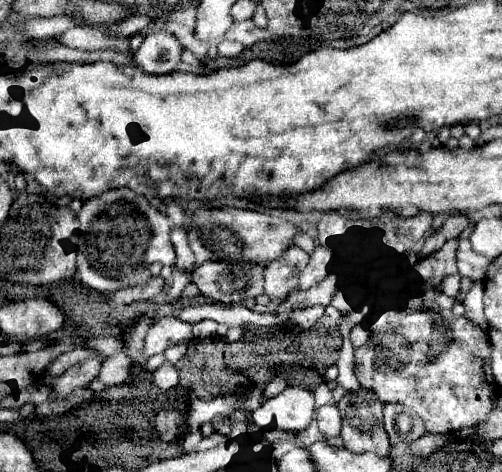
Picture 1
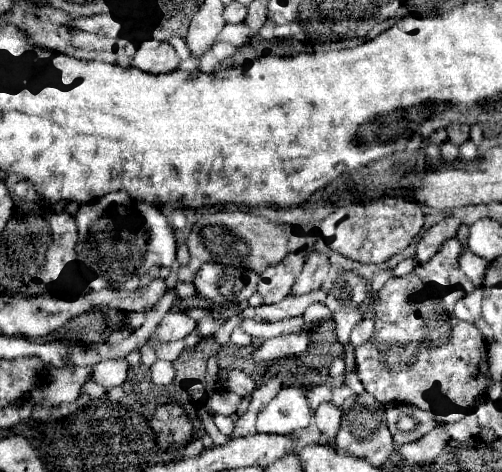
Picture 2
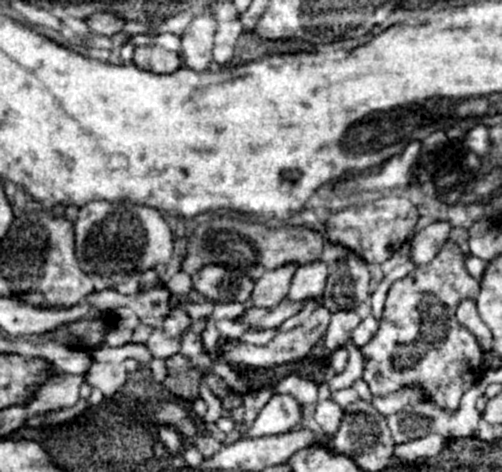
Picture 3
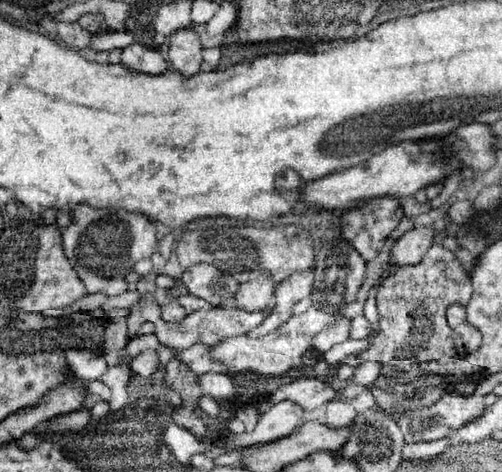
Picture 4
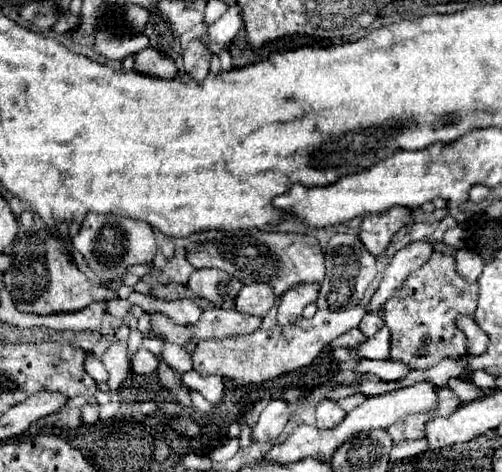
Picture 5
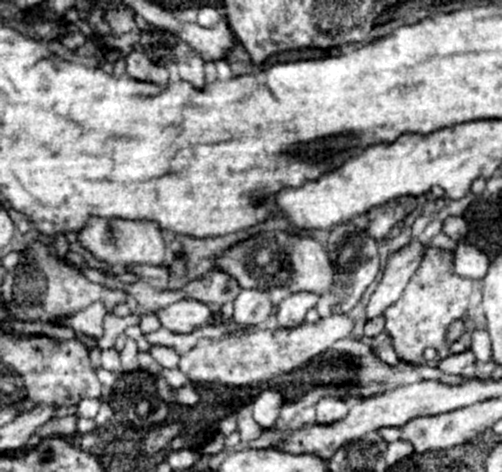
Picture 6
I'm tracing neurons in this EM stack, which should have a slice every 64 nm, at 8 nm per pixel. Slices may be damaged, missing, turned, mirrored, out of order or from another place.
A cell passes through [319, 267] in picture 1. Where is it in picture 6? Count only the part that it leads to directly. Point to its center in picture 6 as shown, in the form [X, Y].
[291, 312]

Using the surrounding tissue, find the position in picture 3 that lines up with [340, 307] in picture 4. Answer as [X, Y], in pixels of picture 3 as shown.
[350, 308]

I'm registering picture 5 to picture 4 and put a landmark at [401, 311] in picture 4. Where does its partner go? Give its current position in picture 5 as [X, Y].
[408, 312]

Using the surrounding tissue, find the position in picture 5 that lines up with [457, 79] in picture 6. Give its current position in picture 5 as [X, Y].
[459, 84]

